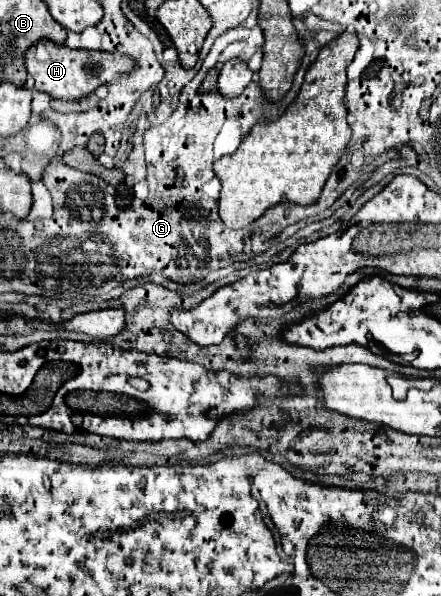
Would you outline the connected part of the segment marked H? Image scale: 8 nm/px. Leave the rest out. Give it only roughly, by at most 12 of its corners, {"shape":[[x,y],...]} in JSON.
{"shape":[[48,40],[26,52],[34,88],[78,100],[132,58]]}

